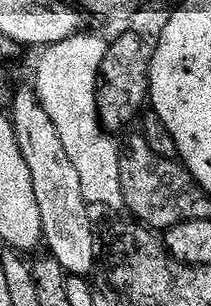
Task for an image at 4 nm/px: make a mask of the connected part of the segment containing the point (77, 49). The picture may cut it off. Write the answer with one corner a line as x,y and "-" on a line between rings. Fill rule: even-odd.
81,31
62,43
54,43
43,50
40,62
36,65
36,82
34,88
36,98
39,99
46,115
54,123
58,131
58,139
62,139
62,147
66,147
66,155
70,163
74,163
78,171
78,179
82,182
82,195
89,203
101,205
104,209
124,209
124,196
122,195
122,183
118,175
120,166
121,146
113,134
105,133
100,126
96,111
96,87
100,84
100,64
108,50
108,41
100,38
96,33

